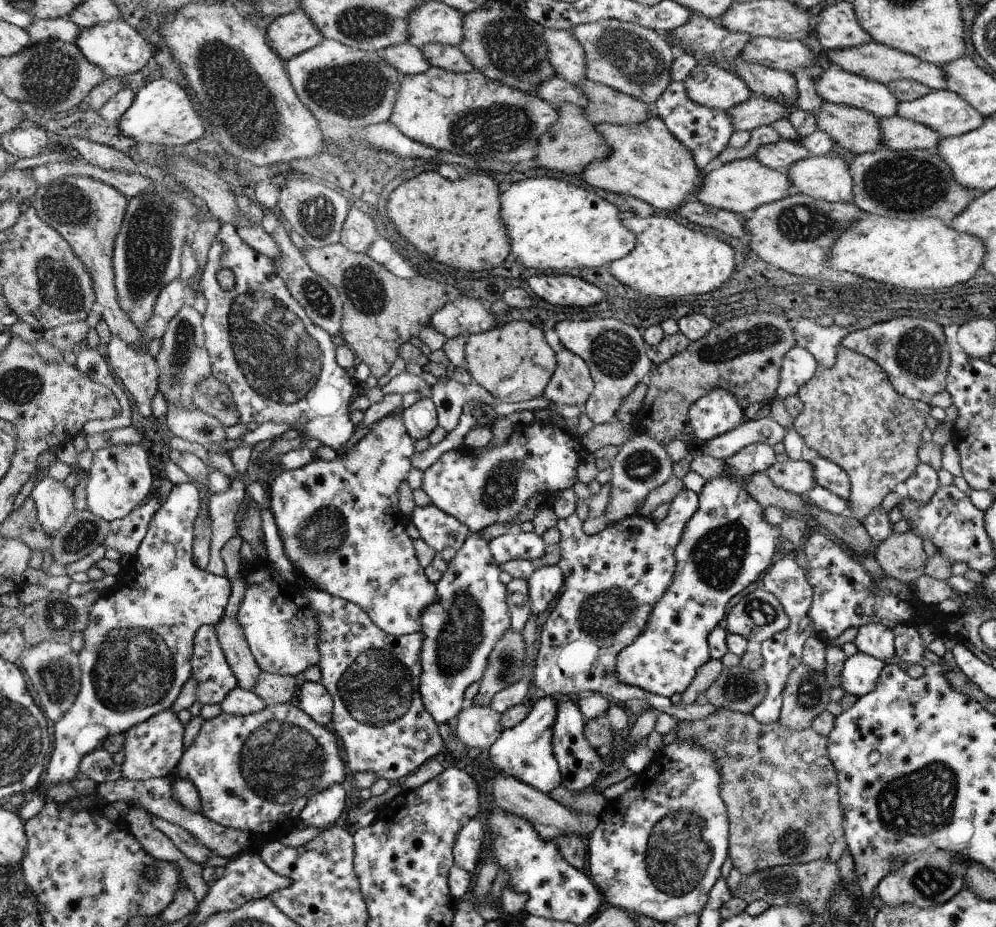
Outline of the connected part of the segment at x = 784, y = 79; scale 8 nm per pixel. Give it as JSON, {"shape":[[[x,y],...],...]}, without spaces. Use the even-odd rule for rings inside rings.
{"shape":[[[741,54],[736,58],[736,61],[738,65],[737,74],[748,85],[752,94],[779,101],[790,109],[794,107],[796,110],[798,108],[796,79],[788,71],[760,66],[757,62],[747,63],[741,58]]]}

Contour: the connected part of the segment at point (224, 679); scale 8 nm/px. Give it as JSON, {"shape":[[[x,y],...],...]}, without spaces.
{"shape":[[[203,625],[196,633],[195,657],[192,658],[194,677],[198,683],[196,697],[202,705],[215,705],[224,701],[224,698],[238,688],[238,682],[233,671],[230,669],[223,651],[219,646],[218,638],[215,633],[215,625]]]}

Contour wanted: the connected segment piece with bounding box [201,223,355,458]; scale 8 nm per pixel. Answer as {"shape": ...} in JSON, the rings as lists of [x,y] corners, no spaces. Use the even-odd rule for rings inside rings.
{"shape":[[[224,223],[219,228],[216,240],[207,254],[206,267],[201,276],[201,286],[203,287],[203,296],[208,300],[206,312],[202,315],[202,324],[205,332],[205,345],[211,360],[210,371],[214,378],[217,378],[220,382],[226,383],[229,386],[233,398],[235,399],[235,407],[237,408],[239,422],[246,424],[248,424],[248,422],[256,422],[258,425],[263,422],[275,422],[276,424],[302,426],[302,431],[298,431],[300,435],[308,436],[309,439],[317,438],[322,445],[330,446],[336,450],[338,457],[348,458],[350,450],[344,452],[340,451],[340,448],[350,440],[350,437],[355,432],[355,425],[353,422],[350,422],[351,418],[348,418],[348,406],[350,406],[350,400],[352,400],[352,396],[354,396],[352,378],[350,378],[350,374],[338,363],[336,346],[332,343],[331,335],[329,335],[328,331],[325,331],[323,327],[316,326],[309,318],[303,305],[291,295],[291,291],[288,290],[287,284],[283,281],[282,276],[278,274],[278,268],[274,266],[274,260],[252,250],[252,248],[239,237],[237,227],[234,226],[234,224]],[[220,270],[230,270],[230,272],[234,274],[234,288],[224,290],[224,288],[220,286],[218,283],[218,272],[220,272]]]}

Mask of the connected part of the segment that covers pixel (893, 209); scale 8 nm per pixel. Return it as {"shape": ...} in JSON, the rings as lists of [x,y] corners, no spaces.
{"shape":[[[882,147],[856,155],[849,171],[854,181],[854,205],[862,212],[900,220],[934,217],[949,224],[978,194],[960,186],[947,162],[932,149],[895,151]]]}

